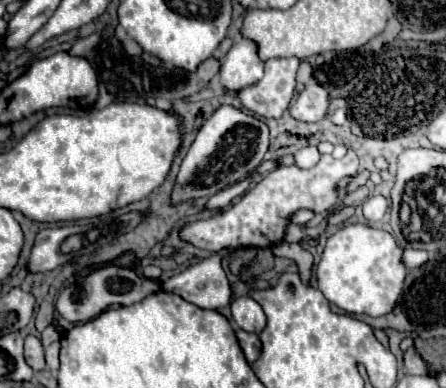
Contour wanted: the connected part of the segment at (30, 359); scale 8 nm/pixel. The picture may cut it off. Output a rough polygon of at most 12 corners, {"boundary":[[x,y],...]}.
{"boundary":[[26,337],[24,357],[34,371],[46,369],[40,339]]}

